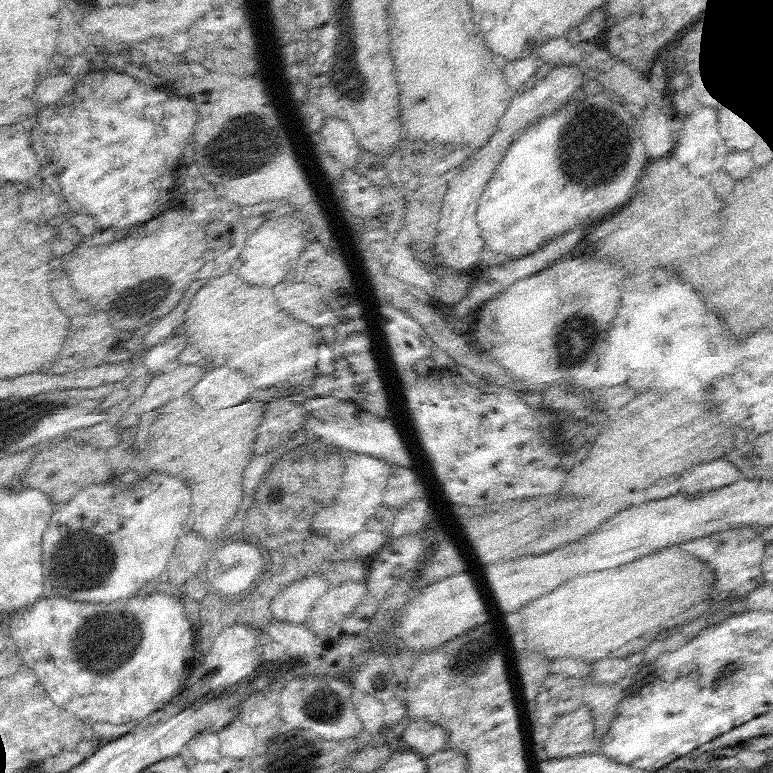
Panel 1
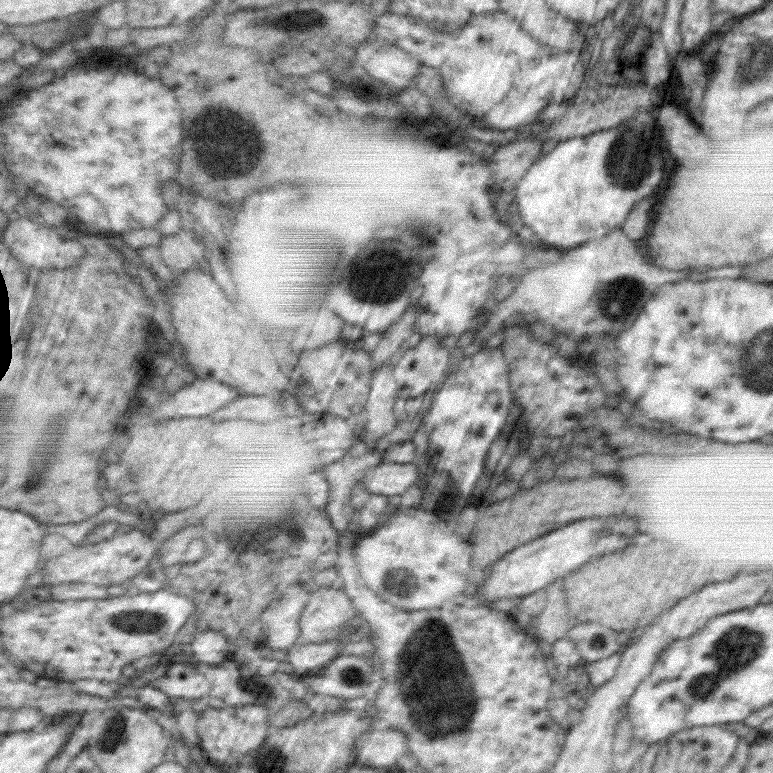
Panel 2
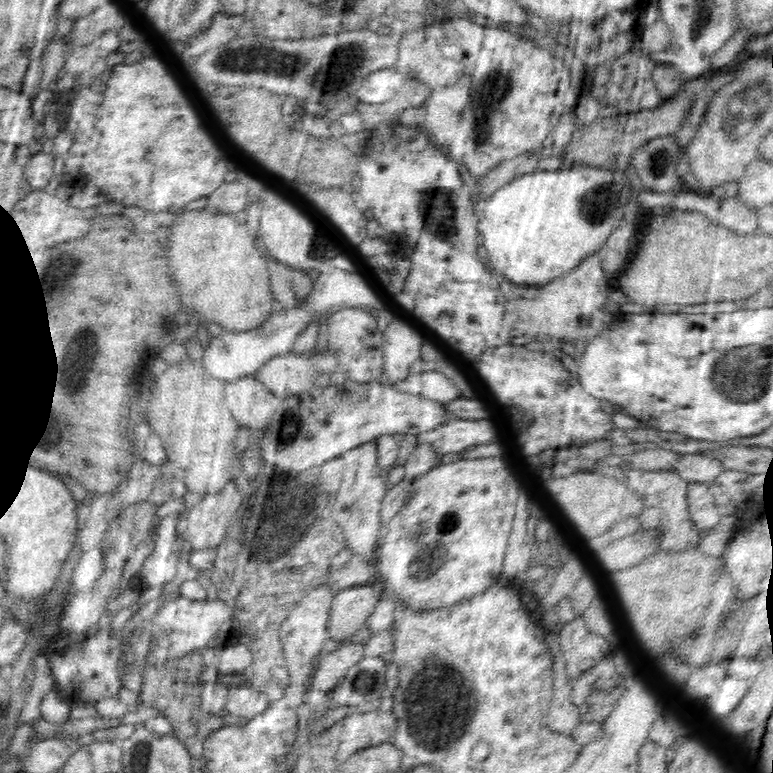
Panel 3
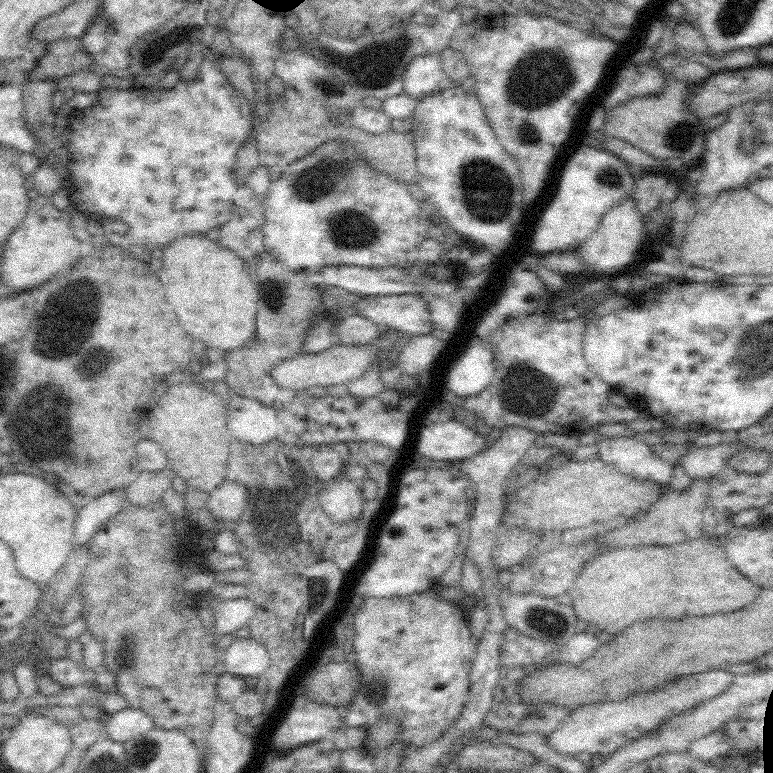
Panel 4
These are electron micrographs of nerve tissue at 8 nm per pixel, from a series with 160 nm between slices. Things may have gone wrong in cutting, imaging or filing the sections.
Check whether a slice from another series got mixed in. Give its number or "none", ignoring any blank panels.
none

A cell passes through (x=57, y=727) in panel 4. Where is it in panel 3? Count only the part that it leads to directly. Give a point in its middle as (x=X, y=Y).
(x=46, y=758)

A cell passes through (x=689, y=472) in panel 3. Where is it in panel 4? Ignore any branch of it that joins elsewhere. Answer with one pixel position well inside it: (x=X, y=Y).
(x=701, y=463)

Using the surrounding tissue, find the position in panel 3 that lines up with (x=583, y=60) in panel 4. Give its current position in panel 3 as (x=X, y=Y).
(x=533, y=63)

